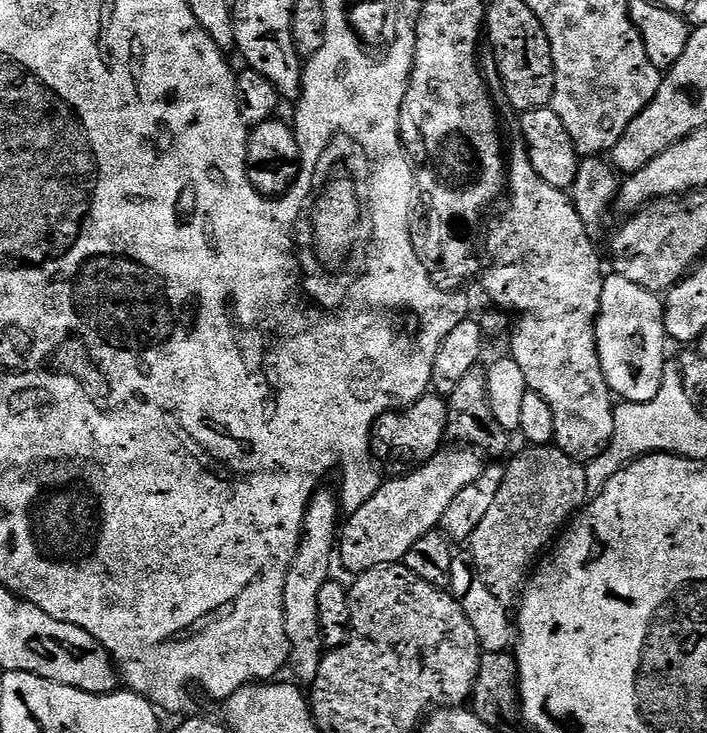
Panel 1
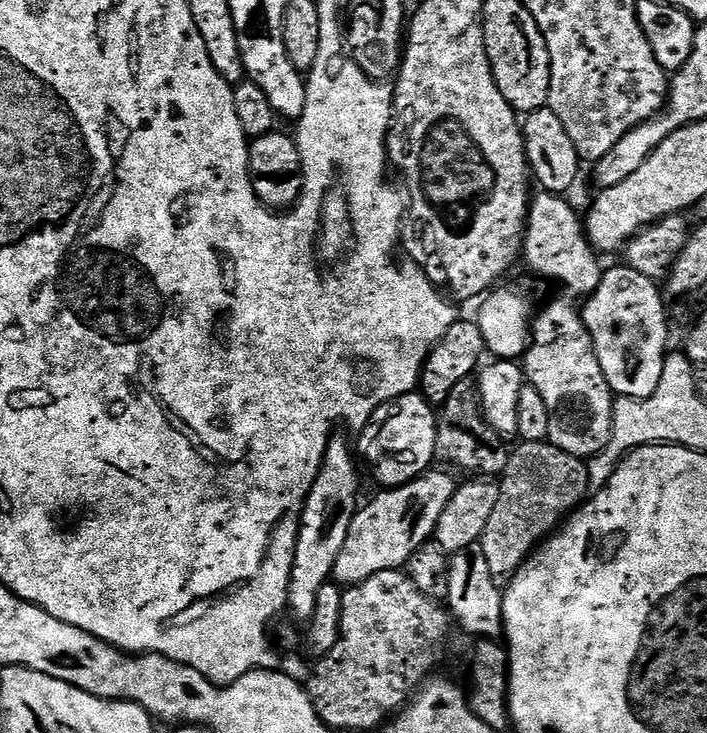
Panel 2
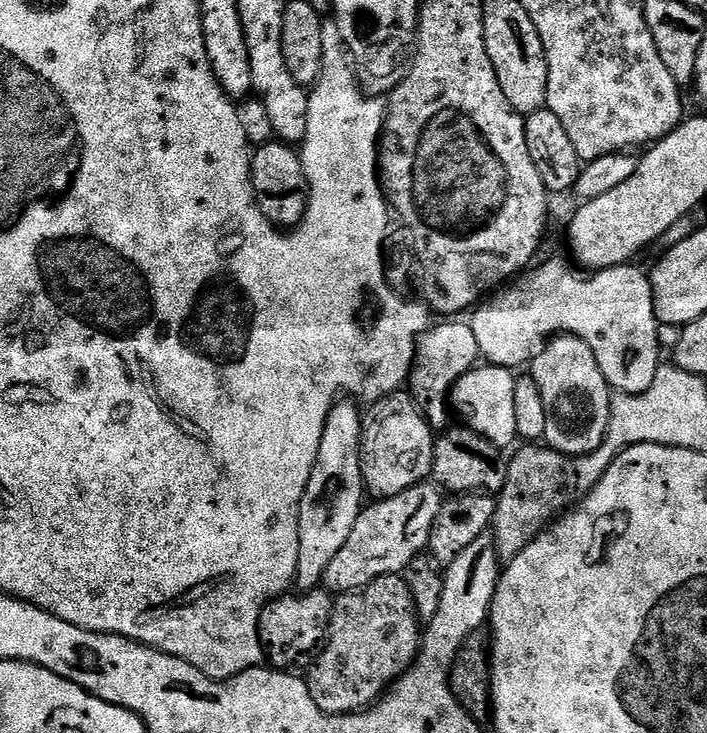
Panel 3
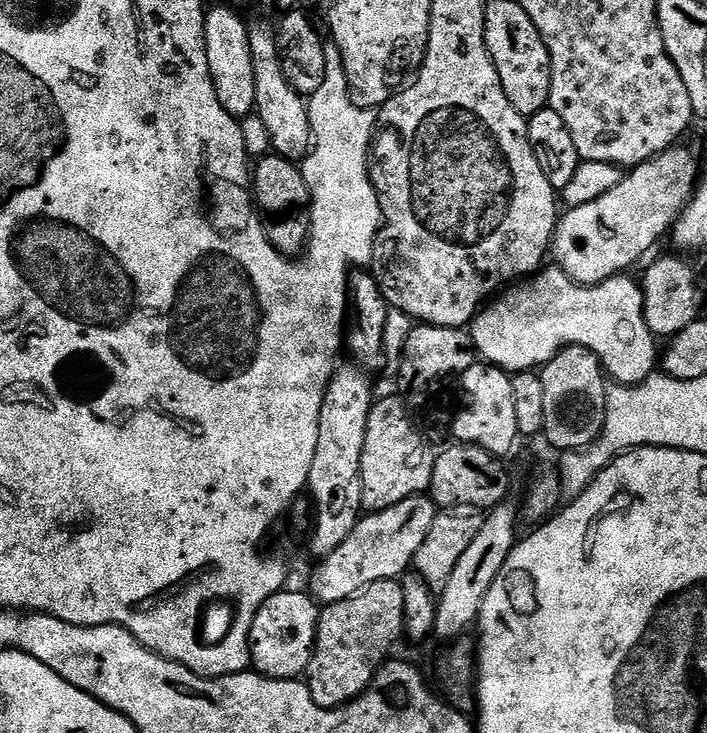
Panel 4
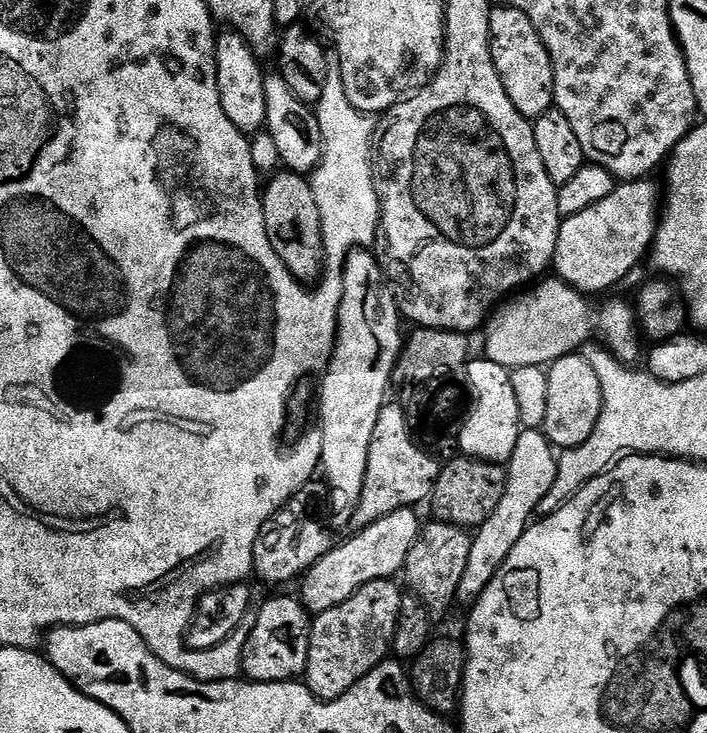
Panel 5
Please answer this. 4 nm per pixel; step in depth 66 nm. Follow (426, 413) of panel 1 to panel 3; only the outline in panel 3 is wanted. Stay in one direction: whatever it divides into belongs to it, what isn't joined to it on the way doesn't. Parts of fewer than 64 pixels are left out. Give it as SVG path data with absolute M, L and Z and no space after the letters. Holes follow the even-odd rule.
M407 391L391 392L386 398L367 405L360 421L360 465L367 495L376 500L385 500L394 494L402 494L402 490L410 490L415 484L425 483L432 475L435 449L434 430L424 421L424 413Z

